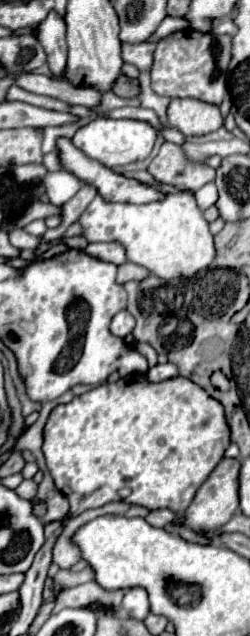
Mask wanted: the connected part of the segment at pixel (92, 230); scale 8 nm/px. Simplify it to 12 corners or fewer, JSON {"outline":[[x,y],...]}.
{"outline":[[156,182],[162,200],[80,214],[88,242],[120,242],[158,278],[214,260],[194,194]]}

